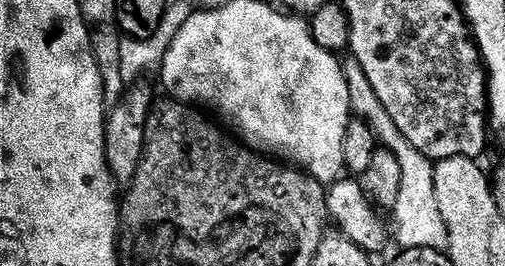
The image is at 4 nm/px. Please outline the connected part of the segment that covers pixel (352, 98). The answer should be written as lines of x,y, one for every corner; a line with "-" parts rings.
351,54
343,57
342,67
346,78
349,109
369,124
375,133
376,140
383,147
389,148
401,164
401,189
398,190
396,204
390,209
391,223
393,225
408,224
408,220
412,220
412,224
420,224
420,220
432,220
432,224
436,224
438,202
432,196
434,190
433,161
426,159
422,153
414,150
414,146
410,146
410,142
406,142
406,138
398,130
398,126
394,126
394,118
390,118
390,114
386,114
386,106
382,106
382,102
378,102
378,94
374,94
374,86
370,86
362,66
358,66
358,62

